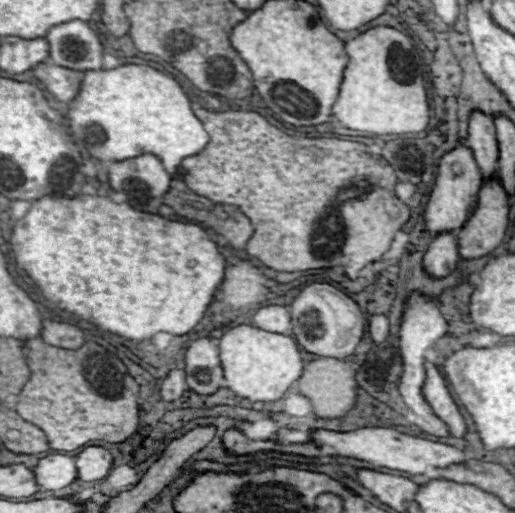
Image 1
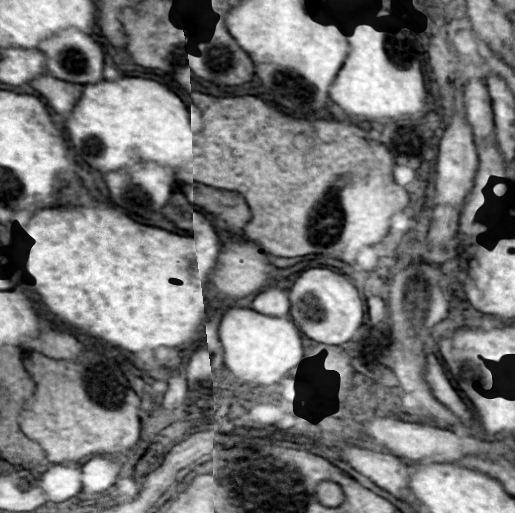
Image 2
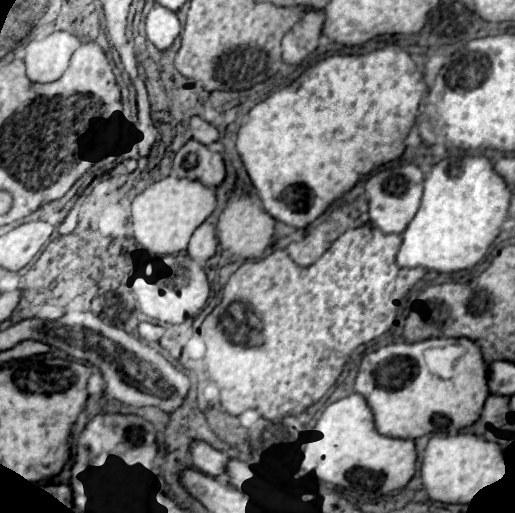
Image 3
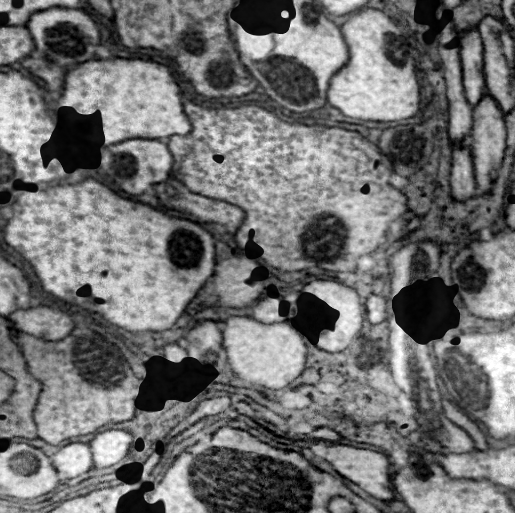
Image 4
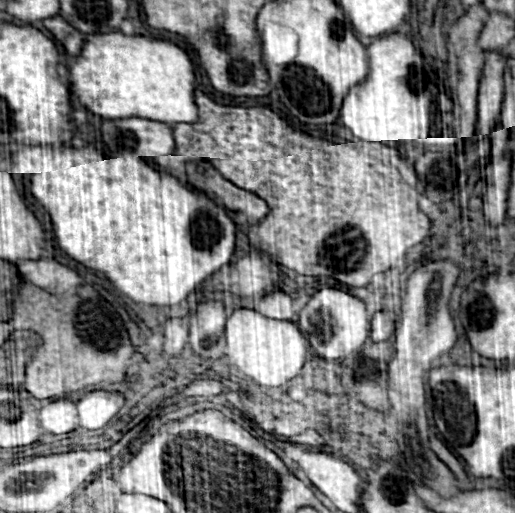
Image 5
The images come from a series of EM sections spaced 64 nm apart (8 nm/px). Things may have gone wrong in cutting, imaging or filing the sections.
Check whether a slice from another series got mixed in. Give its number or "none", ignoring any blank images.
none

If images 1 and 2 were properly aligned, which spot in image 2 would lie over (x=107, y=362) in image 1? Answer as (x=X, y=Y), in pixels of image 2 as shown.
(x=108, y=376)

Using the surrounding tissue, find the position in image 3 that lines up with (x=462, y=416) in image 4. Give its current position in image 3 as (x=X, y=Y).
(x=18, y=356)

